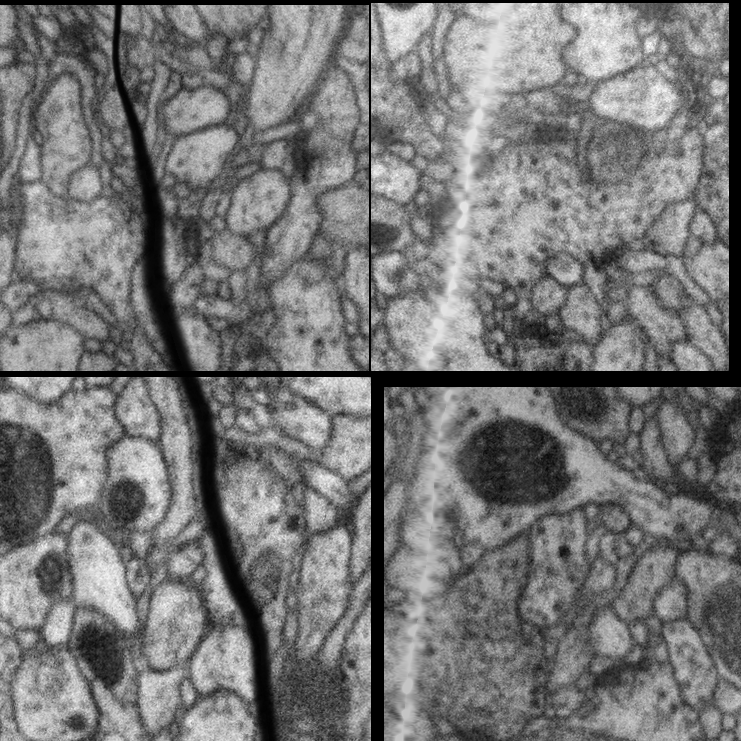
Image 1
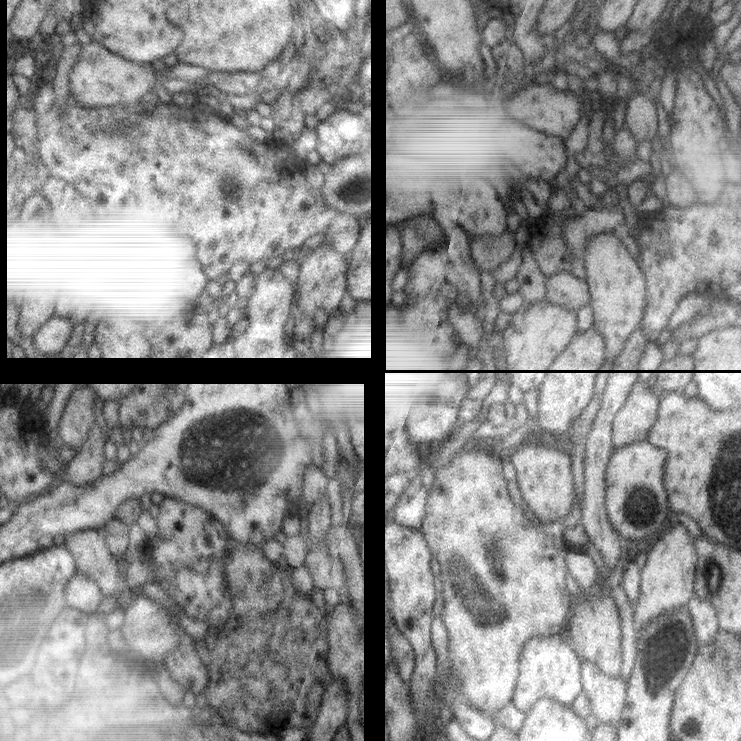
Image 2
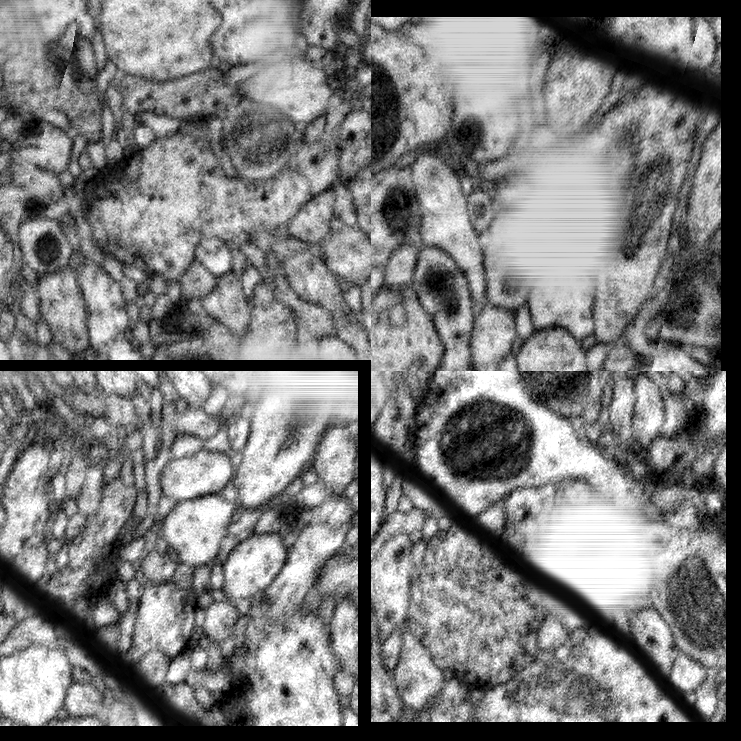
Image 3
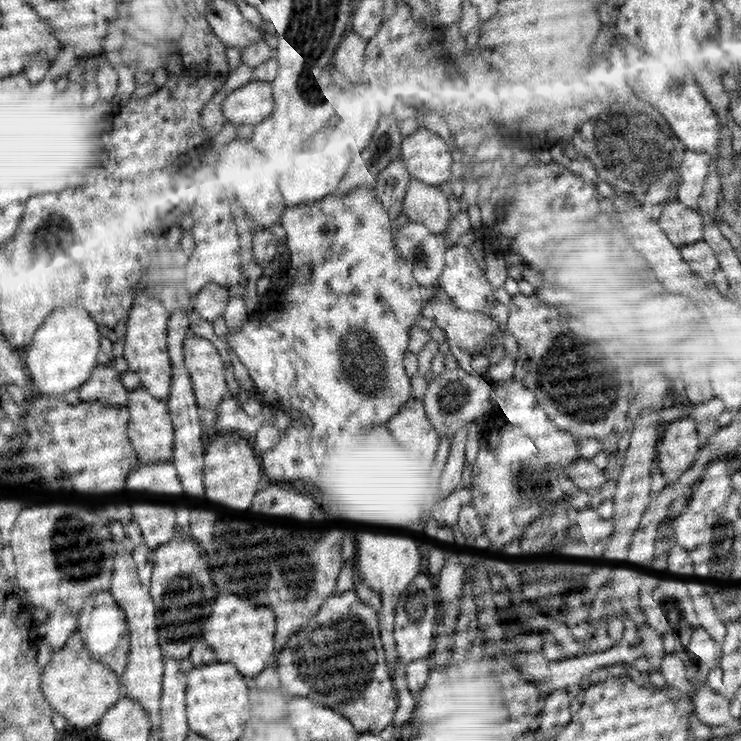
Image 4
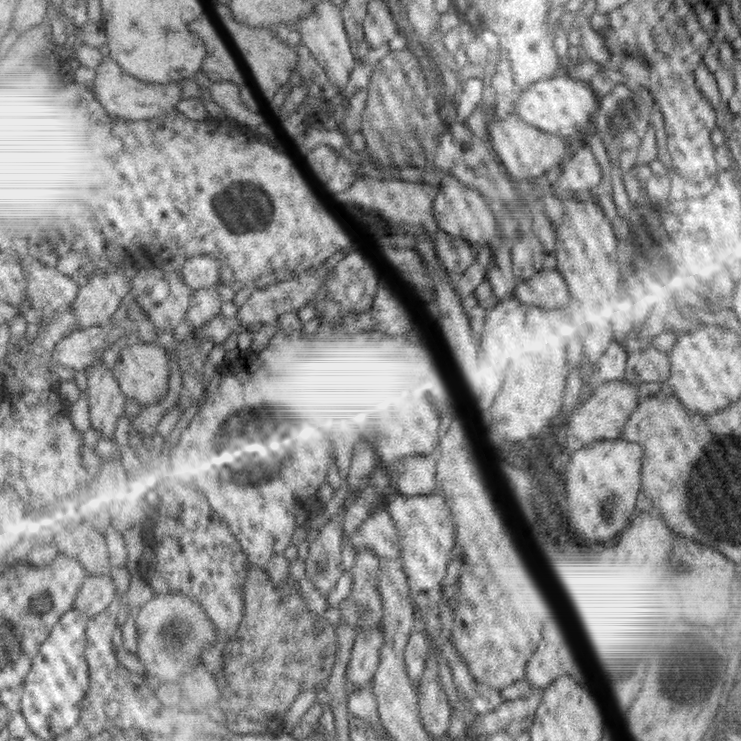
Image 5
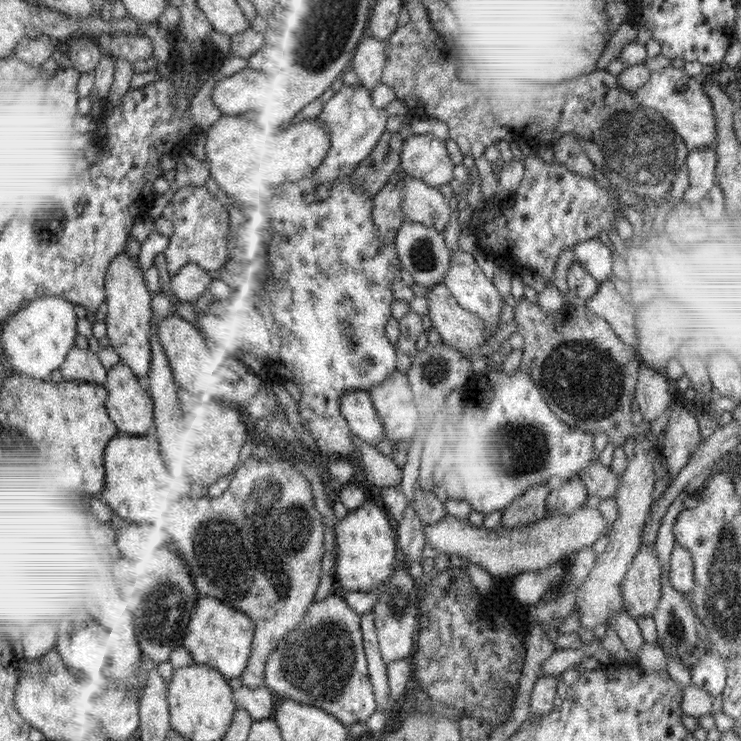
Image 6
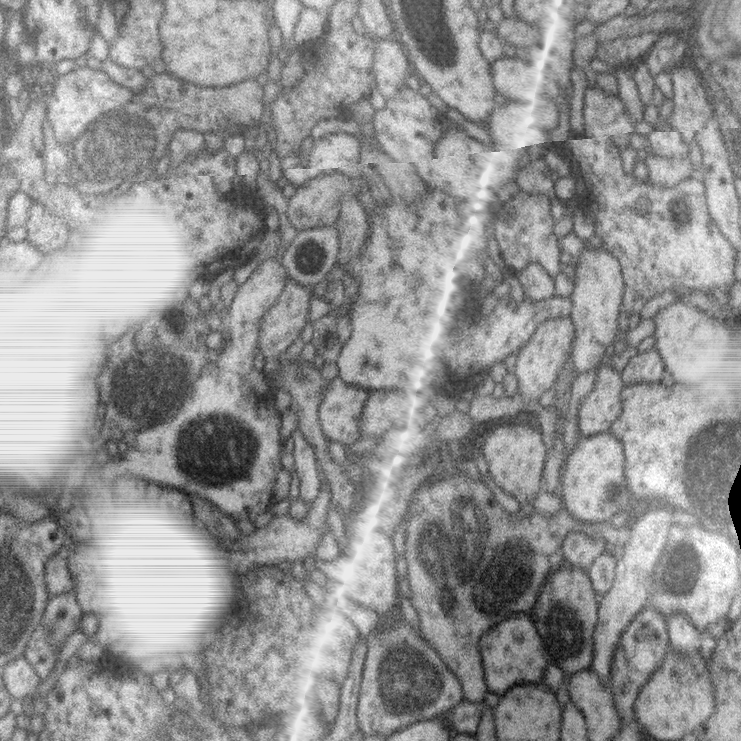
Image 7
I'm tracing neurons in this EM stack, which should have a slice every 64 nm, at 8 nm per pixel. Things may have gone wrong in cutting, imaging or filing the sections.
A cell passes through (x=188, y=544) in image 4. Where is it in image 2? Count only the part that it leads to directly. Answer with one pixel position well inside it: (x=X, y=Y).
(x=595, y=631)

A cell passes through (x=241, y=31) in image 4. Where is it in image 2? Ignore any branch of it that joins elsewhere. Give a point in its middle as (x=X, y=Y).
(x=560, y=6)

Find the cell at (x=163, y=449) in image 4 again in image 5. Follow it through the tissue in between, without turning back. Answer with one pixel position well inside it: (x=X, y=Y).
(x=599, y=418)

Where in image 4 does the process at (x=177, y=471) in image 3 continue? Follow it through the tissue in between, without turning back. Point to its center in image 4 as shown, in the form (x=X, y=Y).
(x=249, y=105)

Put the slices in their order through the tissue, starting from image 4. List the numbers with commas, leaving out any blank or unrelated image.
4, 6, 7, 3, 1, 2, 5

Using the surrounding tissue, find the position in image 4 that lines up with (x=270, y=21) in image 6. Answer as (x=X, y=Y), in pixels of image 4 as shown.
(x=271, y=34)

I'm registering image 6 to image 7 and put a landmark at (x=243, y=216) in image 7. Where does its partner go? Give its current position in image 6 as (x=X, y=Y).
(x=489, y=215)

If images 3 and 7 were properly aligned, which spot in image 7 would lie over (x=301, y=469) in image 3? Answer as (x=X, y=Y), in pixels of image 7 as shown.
(x=427, y=79)

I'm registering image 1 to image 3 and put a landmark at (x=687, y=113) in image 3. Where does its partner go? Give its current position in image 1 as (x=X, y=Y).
(x=286, y=512)

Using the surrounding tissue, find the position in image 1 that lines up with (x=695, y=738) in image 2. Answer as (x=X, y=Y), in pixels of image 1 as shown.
(x=67, y=734)

